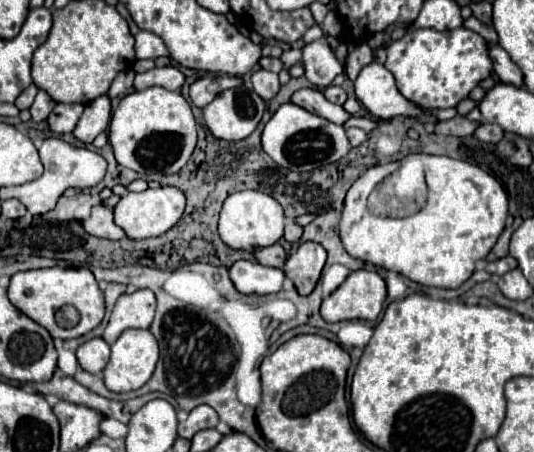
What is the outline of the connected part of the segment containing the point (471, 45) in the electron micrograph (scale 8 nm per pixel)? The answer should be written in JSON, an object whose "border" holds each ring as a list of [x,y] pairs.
{"border":[[[464,26],[444,32],[434,28],[408,28],[400,40],[390,42],[384,66],[396,78],[400,94],[422,110],[456,108],[458,102],[466,100],[470,92],[494,72],[488,42]]]}

